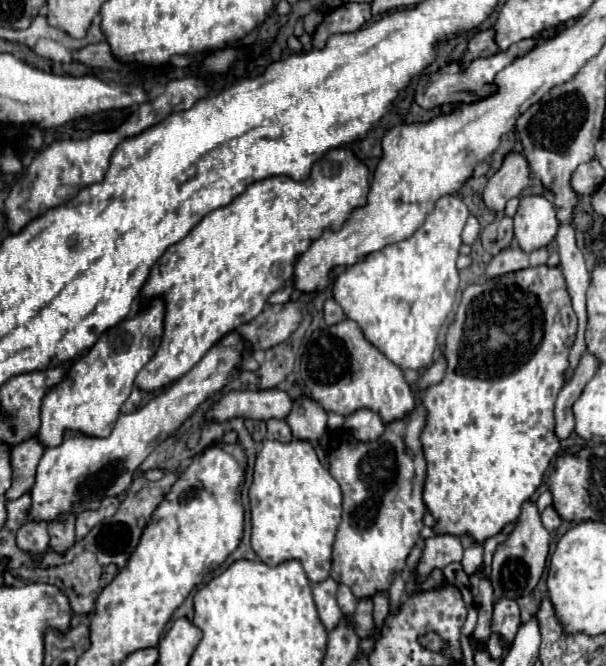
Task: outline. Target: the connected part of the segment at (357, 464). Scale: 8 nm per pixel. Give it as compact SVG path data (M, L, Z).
M441 344L439 358L411 384L415 396L415 410L407 416L387 424L381 438L373 442L359 442L355 438L339 438L333 442L329 454L329 472L343 490L343 522L337 530L333 546L331 578L339 584L351 586L357 598L387 590L397 572L403 570L405 558L415 546L423 528L425 504L421 498L425 482L425 458L421 448L421 432L425 428L427 410L421 394L439 384L445 376L447 360Z

